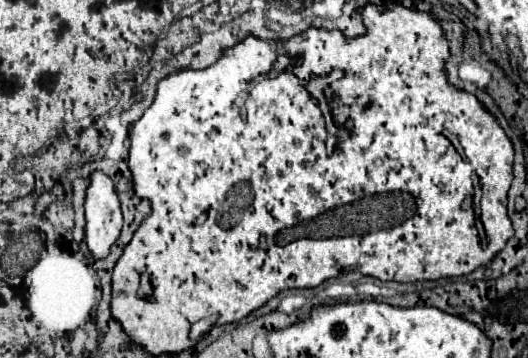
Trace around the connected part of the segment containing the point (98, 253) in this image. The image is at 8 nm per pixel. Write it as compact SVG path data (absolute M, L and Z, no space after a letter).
M99 170L91 172L85 190L85 220L85 242L93 258L107 258L119 238L123 216L113 182Z

